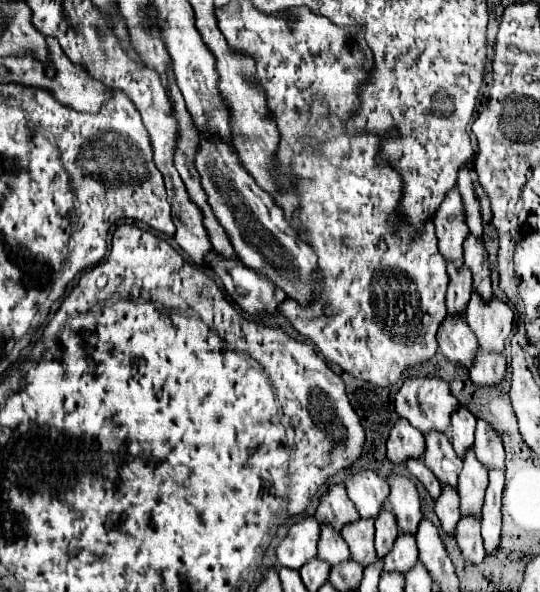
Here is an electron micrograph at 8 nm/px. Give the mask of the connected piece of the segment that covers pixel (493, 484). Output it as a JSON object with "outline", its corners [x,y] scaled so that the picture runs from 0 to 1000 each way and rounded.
{"outline":[[[909,794],[906,797],[906,821],[894,855],[894,878],[891,878],[891,902],[894,922],[902,939],[917,939],[928,919],[928,831],[931,831],[935,797]]]}

